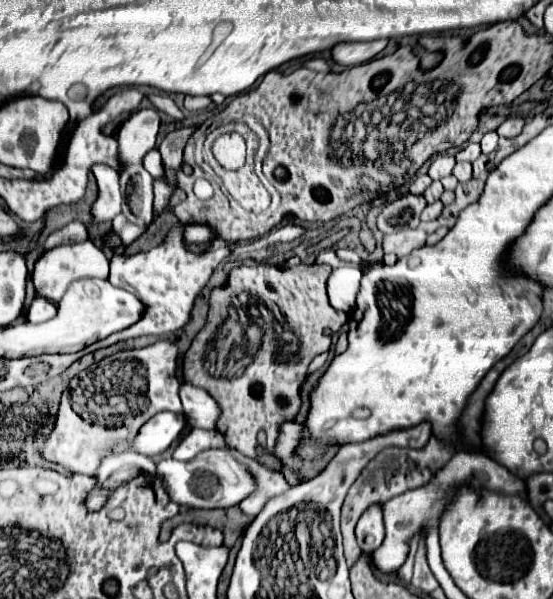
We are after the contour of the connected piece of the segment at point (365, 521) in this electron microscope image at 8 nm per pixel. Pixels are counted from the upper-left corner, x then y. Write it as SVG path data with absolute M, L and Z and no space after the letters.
M373 505L371 509L367 509L361 515L355 535L357 535L357 543L363 551L373 551L383 543L385 527L383 527L383 515L381 515L379 505Z

